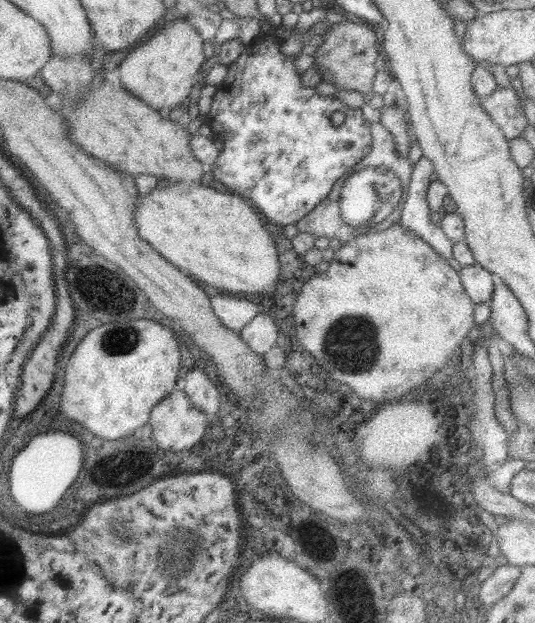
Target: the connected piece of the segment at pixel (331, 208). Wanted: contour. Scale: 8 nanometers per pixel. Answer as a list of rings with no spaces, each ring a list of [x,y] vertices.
[[[340,184],[334,185],[323,202],[316,205],[295,224],[298,230],[307,232],[315,238],[336,238],[341,243],[346,243],[355,236],[364,235],[364,231],[360,228],[356,230],[340,218],[340,190]]]

